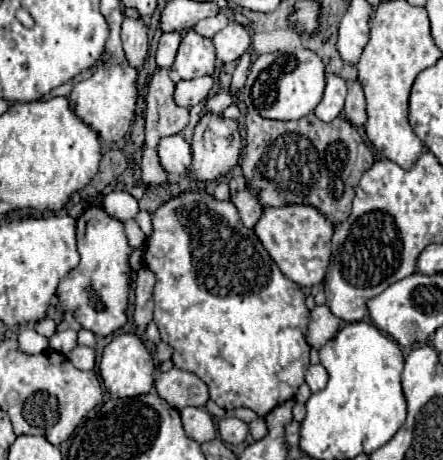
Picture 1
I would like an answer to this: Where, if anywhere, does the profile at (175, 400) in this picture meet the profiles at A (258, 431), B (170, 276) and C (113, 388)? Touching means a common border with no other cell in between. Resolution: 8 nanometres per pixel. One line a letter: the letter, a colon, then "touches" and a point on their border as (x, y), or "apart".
A: apart
B: touches (198, 377)
C: touches (153, 381)

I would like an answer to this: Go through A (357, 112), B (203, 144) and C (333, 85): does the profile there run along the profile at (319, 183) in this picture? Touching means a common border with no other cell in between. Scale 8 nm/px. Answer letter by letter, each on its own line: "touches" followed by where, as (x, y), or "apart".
A: touches (350, 122)
B: touches (241, 151)
C: touches (325, 121)

